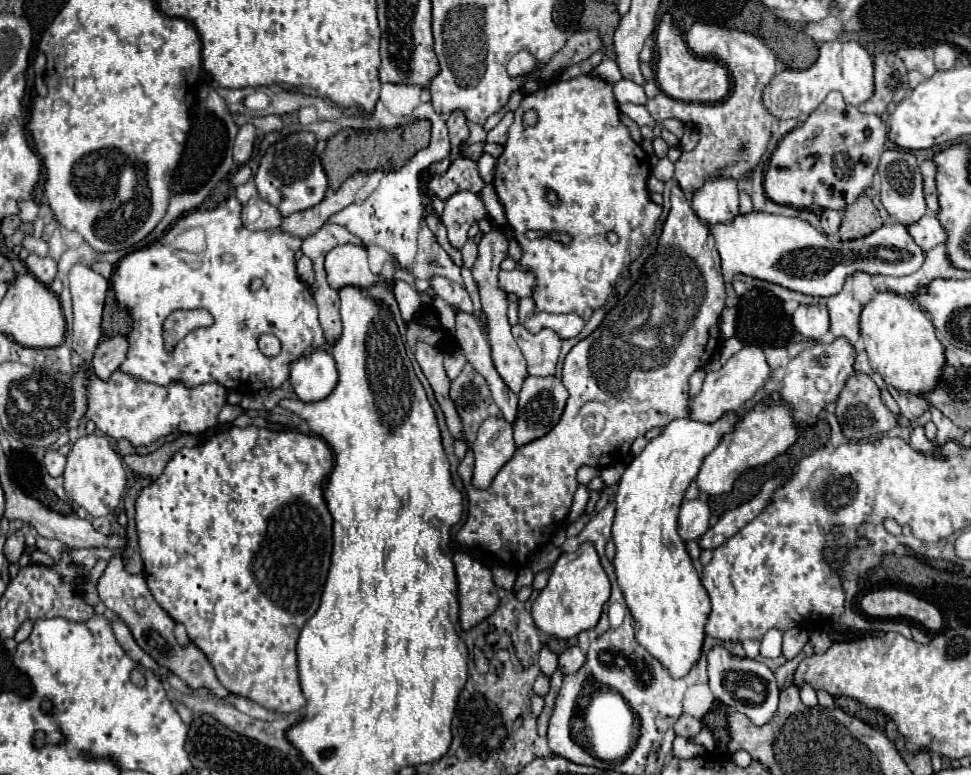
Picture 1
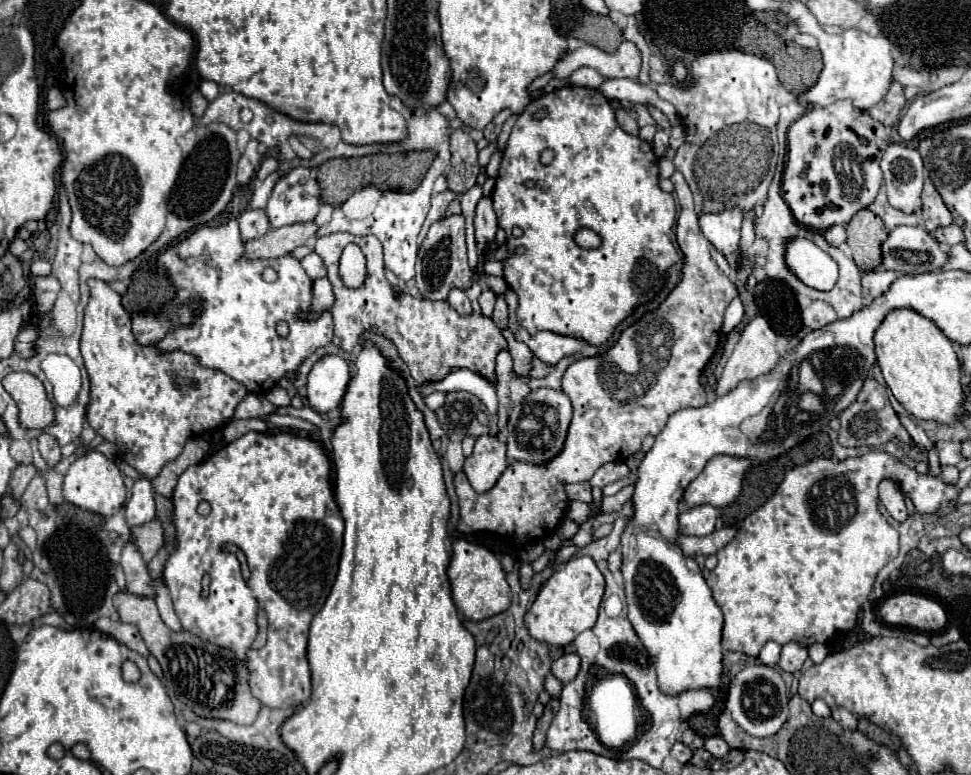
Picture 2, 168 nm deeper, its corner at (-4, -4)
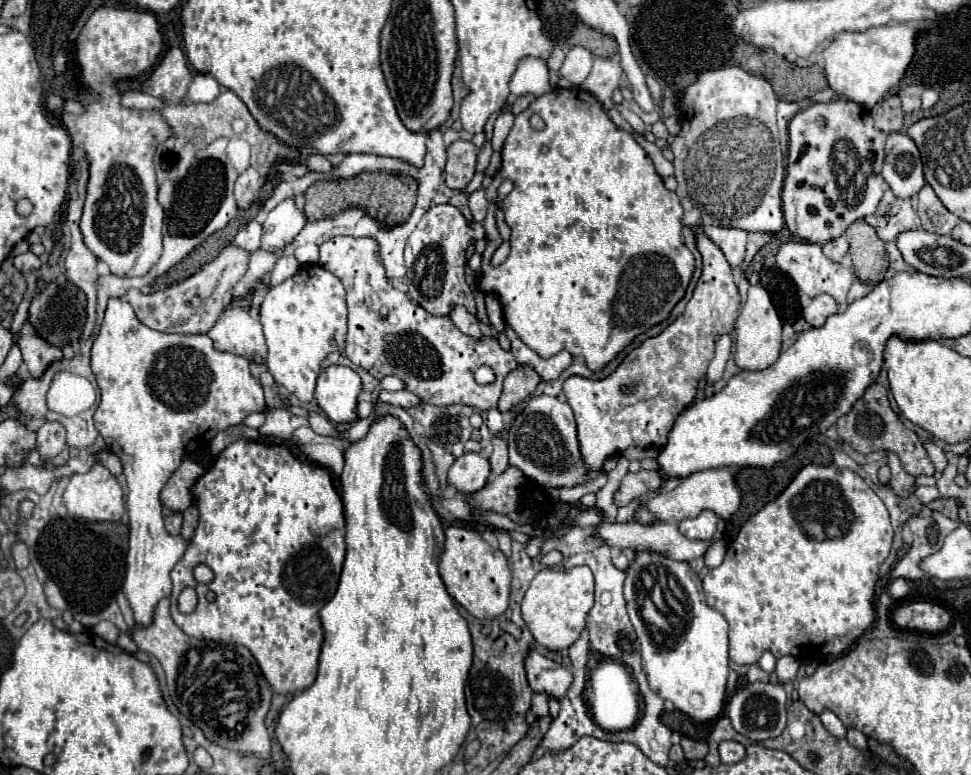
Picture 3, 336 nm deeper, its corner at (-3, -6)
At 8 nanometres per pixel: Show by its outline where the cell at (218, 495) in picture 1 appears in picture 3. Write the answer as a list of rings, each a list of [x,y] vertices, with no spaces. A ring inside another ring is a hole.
[[[237,440],[231,446],[227,446],[219,458],[213,462],[213,466],[195,480],[193,484],[193,504],[199,510],[199,524],[195,528],[195,534],[183,554],[183,558],[177,562],[177,566],[171,570],[171,580],[173,580],[173,594],[171,594],[171,616],[173,622],[191,638],[199,638],[199,640],[215,640],[215,642],[233,642],[233,644],[243,644],[245,648],[249,648],[257,660],[257,664],[261,664],[261,672],[265,676],[265,680],[269,680],[269,686],[273,688],[273,692],[283,692],[283,694],[293,694],[299,690],[305,690],[313,684],[313,680],[317,678],[317,660],[319,660],[319,650],[323,644],[323,628],[319,622],[319,610],[333,598],[337,584],[339,584],[339,574],[341,574],[341,566],[345,560],[345,520],[343,520],[343,502],[341,496],[335,492],[333,482],[331,482],[331,474],[327,468],[299,460],[297,456],[291,454],[291,450],[287,446],[267,446],[261,442],[253,442],[253,440]],[[205,564],[215,572],[215,578],[211,584],[197,584],[193,578],[193,568]],[[191,586],[197,592],[199,604],[195,608],[195,612],[191,614],[181,614],[177,610],[177,596],[183,588]],[[207,592],[215,592],[215,600],[207,602]]]

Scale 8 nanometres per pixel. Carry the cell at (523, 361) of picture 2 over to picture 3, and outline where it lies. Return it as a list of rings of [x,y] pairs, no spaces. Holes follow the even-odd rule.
[[[525,364],[525,368],[519,366],[519,368],[511,370],[503,382],[499,410],[503,414],[513,410],[517,404],[521,404],[523,400],[527,400],[531,396],[531,392],[537,388],[539,382],[541,382],[541,378],[537,376],[537,372],[533,372],[533,368],[529,368],[529,364]]]

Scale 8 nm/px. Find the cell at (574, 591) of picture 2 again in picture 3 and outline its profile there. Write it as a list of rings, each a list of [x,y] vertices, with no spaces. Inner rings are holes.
[[[575,566],[571,570],[541,570],[533,578],[521,604],[523,620],[535,642],[547,650],[567,650],[587,624],[587,614],[593,608],[593,588],[593,572],[585,566]]]

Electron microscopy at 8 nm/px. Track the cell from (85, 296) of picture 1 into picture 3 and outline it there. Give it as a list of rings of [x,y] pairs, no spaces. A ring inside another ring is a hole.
[[[109,298],[107,302],[103,324],[91,346],[91,370],[101,390],[101,400],[93,416],[95,428],[103,436],[107,448],[119,456],[129,486],[129,548],[125,556],[127,572],[123,592],[133,608],[135,622],[149,624],[157,602],[171,596],[169,572],[187,548],[185,540],[165,532],[159,492],[163,490],[169,476],[179,468],[185,454],[209,444],[215,434],[227,430],[229,426],[241,424],[251,412],[263,412],[263,388],[251,376],[247,358],[229,352],[217,352],[207,334],[183,336],[151,330],[137,320],[131,304],[125,298]]]

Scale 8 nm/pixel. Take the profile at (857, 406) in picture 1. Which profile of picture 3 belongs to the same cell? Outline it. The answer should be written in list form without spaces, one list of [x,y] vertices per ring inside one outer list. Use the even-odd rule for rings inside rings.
[[[873,382],[865,394],[855,402],[855,406],[851,408],[851,412],[847,412],[845,416],[841,416],[837,420],[837,434],[841,438],[841,442],[851,444],[857,452],[875,452],[875,450],[885,450],[885,452],[895,452],[901,458],[903,468],[913,474],[913,476],[933,476],[935,468],[933,462],[929,460],[923,442],[919,440],[919,436],[905,428],[905,424],[899,420],[899,416],[891,410],[889,400],[887,400],[887,390],[883,386],[879,386],[877,382]]]

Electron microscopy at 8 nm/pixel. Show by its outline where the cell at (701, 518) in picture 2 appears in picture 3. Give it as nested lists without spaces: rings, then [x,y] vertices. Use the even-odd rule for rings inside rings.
[[[703,510],[695,518],[687,518],[679,524],[679,532],[691,540],[713,540],[717,516],[711,510]]]

